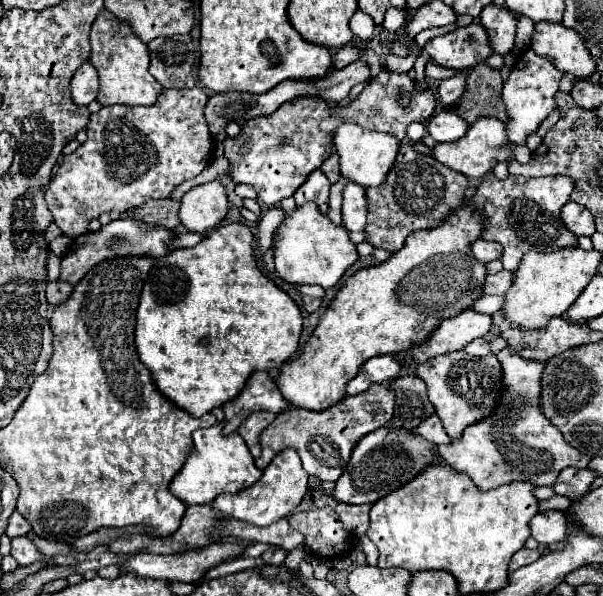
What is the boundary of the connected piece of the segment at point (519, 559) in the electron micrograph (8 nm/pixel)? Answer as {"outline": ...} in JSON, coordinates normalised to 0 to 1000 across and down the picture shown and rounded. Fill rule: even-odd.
{"outline":[[[866,918],[859,928],[852,928],[852,935],[849,935],[849,941],[846,941],[846,961],[856,958],[859,951],[869,951],[869,948],[886,945],[892,935],[896,935],[896,924],[879,924],[879,921]]]}

